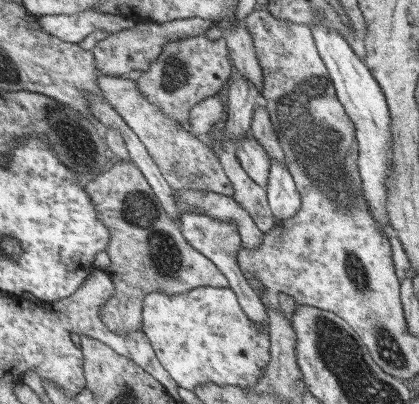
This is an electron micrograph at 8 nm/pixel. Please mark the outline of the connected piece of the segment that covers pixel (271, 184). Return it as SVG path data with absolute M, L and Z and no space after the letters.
M270 158L270 171L264 188L271 214L278 219L287 220L299 210L301 198L296 184L285 165Z

